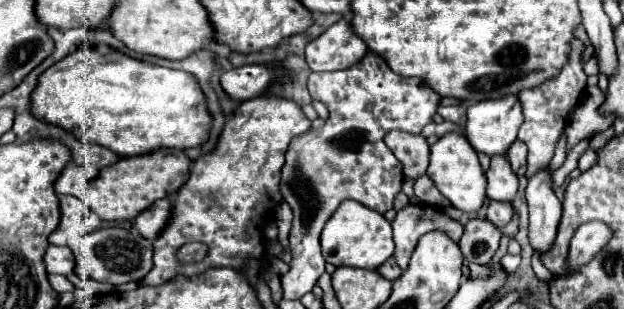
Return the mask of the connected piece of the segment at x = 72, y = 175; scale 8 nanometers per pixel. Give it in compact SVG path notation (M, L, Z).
M68 164L64 168L64 172L60 172L58 178L54 180L54 190L56 190L56 194L78 196L96 174L98 174L98 168L94 168L94 166Z

